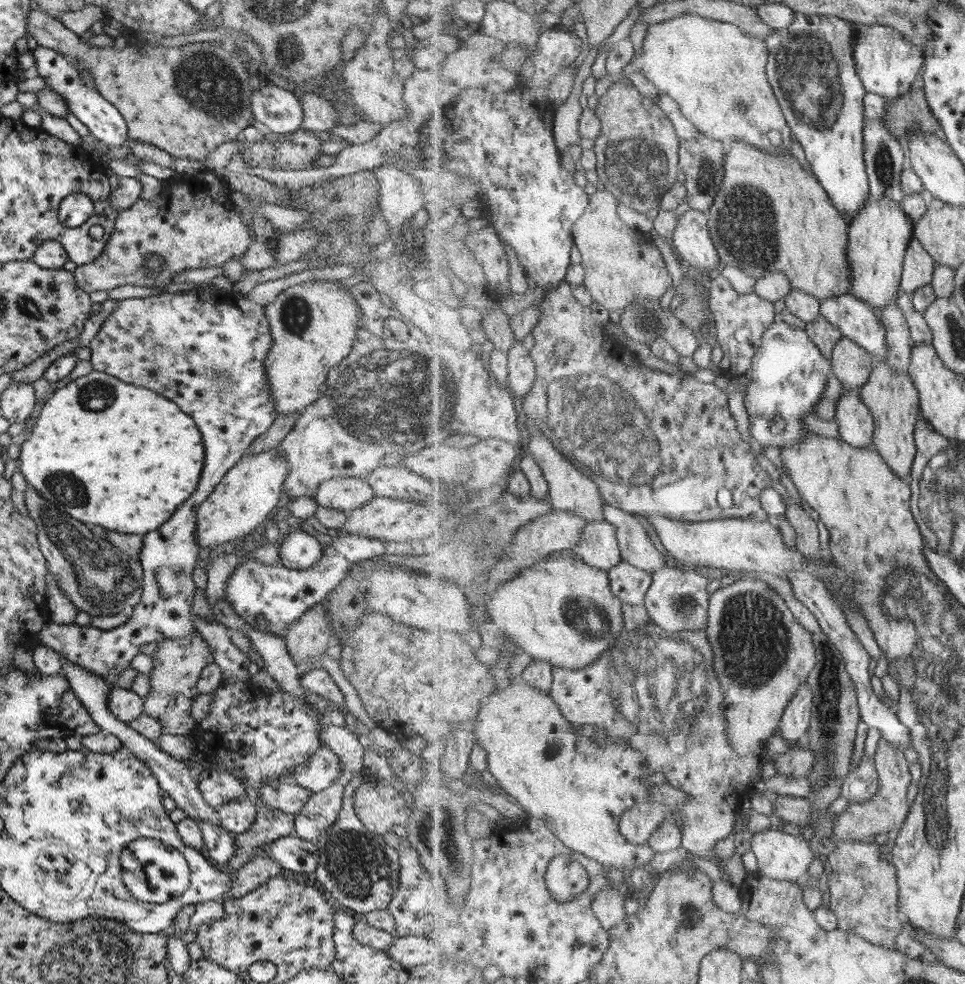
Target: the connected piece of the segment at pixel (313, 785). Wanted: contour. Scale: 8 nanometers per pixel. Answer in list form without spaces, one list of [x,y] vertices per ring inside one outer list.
[[[326,747],[316,750],[299,768],[290,772],[290,777],[301,788],[310,790],[311,793],[319,792],[331,786],[339,776],[341,765],[337,755]]]

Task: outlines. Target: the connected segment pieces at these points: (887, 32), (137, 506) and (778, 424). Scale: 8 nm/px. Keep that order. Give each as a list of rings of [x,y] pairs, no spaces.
[[[862,26],[854,46],[854,59],[859,78],[862,79],[868,93],[883,95],[894,99],[905,94],[912,86],[917,74],[926,62],[922,47],[909,42],[904,34],[891,26]]]
[[[91,371],[82,377],[75,378],[68,382],[65,386],[54,389],[49,398],[45,400],[40,407],[40,413],[34,420],[31,432],[28,437],[20,444],[20,452],[18,456],[18,471],[23,475],[24,481],[28,486],[39,495],[39,497],[50,502],[51,506],[57,506],[59,509],[67,513],[71,518],[85,524],[97,524],[101,528],[107,530],[115,530],[115,532],[129,532],[129,534],[145,534],[151,532],[155,528],[159,528],[171,514],[173,510],[191,496],[191,492],[197,486],[199,480],[199,472],[201,472],[201,464],[203,464],[203,446],[201,446],[201,438],[199,438],[199,430],[193,426],[192,418],[181,412],[179,407],[169,400],[165,400],[163,396],[155,394],[152,390],[144,389],[140,386],[133,386],[126,382],[120,381],[118,378],[109,376],[104,372]]]
[[[777,320],[764,334],[762,344],[753,358],[752,369],[747,373],[751,382],[743,385],[747,392],[745,408],[751,420],[751,434],[761,446],[774,445],[783,450],[806,437],[801,418],[814,414],[818,402],[826,392],[828,378],[833,374],[832,365],[811,341],[806,329]]]

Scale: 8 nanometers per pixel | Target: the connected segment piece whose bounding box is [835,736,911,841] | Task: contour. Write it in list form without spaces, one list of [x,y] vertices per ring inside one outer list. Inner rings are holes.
[[[880,736],[876,743],[873,760],[875,760],[875,770],[879,778],[878,793],[863,804],[851,803],[836,816],[835,835],[840,841],[863,841],[869,836],[875,837],[877,834],[884,834],[888,831],[899,831],[910,815],[907,792],[911,784],[911,766],[903,750]]]

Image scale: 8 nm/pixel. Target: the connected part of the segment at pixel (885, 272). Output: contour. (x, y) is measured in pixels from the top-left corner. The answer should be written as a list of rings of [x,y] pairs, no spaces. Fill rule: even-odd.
[[[873,197],[867,199],[866,206],[863,207],[861,211],[859,211],[859,215],[850,220],[850,242],[848,246],[848,258],[850,261],[851,271],[853,272],[854,276],[853,286],[851,286],[850,290],[850,292],[853,295],[861,299],[863,302],[870,304],[871,306],[876,306],[882,309],[894,303],[894,300],[898,298],[898,295],[901,291],[904,260],[906,257],[908,247],[910,246],[911,242],[915,239],[915,225],[915,222],[911,221],[911,216],[907,215],[907,212],[905,212],[905,209],[903,209],[903,204],[895,202],[893,198],[882,198],[881,201]]]

